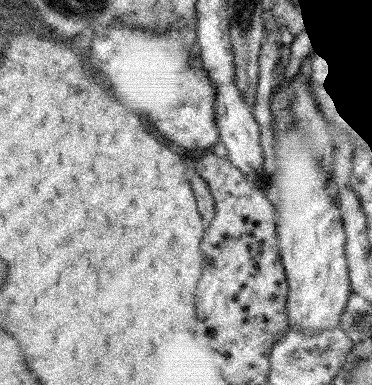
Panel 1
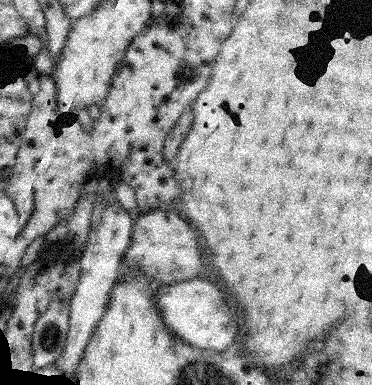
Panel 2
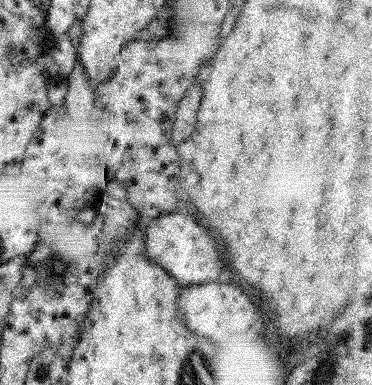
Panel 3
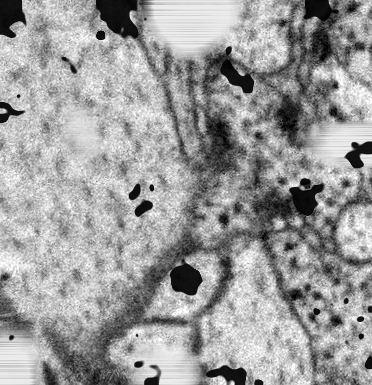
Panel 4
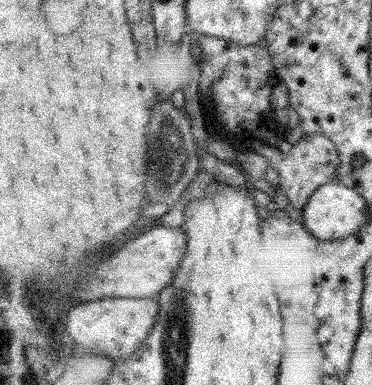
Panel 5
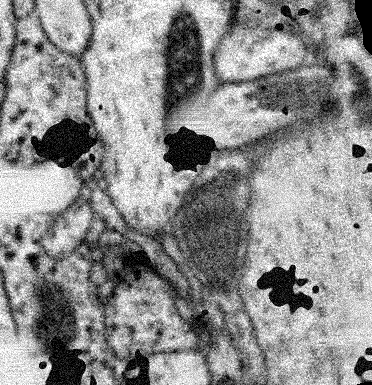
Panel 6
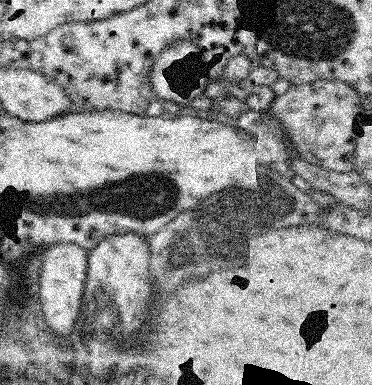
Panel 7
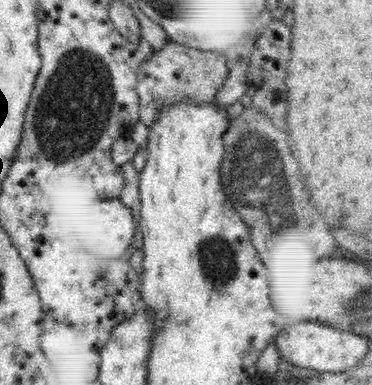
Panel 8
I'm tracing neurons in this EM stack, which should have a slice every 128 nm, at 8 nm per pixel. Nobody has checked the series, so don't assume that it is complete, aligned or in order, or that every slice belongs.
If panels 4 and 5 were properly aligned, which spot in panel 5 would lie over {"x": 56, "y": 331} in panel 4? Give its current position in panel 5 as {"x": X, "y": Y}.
{"x": 35, "y": 302}

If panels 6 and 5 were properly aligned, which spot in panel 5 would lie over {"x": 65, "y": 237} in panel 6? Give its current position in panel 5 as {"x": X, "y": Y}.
{"x": 309, "y": 160}

